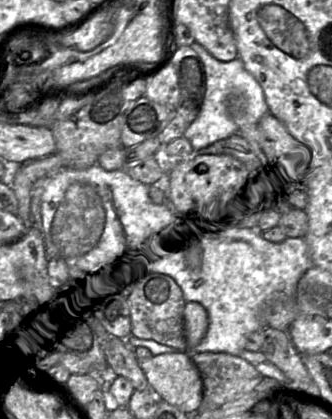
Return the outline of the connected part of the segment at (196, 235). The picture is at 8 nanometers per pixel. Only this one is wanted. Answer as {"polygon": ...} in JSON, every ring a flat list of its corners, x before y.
{"polygon":[[95,164,95,165,93,165,89,168,86,168,86,169,74,169,74,168,61,169,59,171,52,173,51,175,46,176,46,177,41,178,41,179,45,179,45,187,41,190,40,202,41,202,41,216,42,216,42,233,43,233,43,240,44,240,44,246,45,246,46,258,47,258,48,261,52,260,52,259,63,259,66,262,69,270,71,271,71,279,77,279,77,280,88,283,97,292,98,296,104,295,104,294,107,294,107,293,111,293,111,292,118,292,118,289,120,288,120,286,129,279,137,279,137,278,139,278,141,276,145,276,145,275,167,276,167,277,173,279,178,284,178,286,181,288,182,293,183,293,183,297,184,297,186,303,187,302,198,302,202,306,204,306,205,309,207,310,208,318,209,318,209,327,208,327,207,334,206,334,205,338,201,341,201,343,198,344,197,346,195,346,192,349,187,348,185,351,179,351,178,349,176,349,174,347,165,346,165,345,160,344,160,343,158,343,154,340,140,339,140,338,137,338,135,336,129,337,130,345,132,345,134,347,146,347,151,351,153,356,156,356,156,355,159,355,159,354,179,353,179,352,192,353,192,354,193,353,200,353,200,352,228,353,228,354,231,354,231,355,234,355,234,356,239,356,239,354,245,349,246,337,252,332,265,329,265,327,262,327,262,325,261,325,261,310,262,310,264,304,266,302,268,302,269,300,271,300,276,295,294,297,299,279,302,277,302,275,308,269,310,269,311,267,314,266,313,261,312,261,311,256,310,256,308,244,307,244,307,242,304,238,287,238,282,243,276,244,276,243,271,243,271,242,265,240,264,238,262,238,262,236,261,236,262,232,259,232,258,230,241,231,241,232,212,232,212,231,206,231,206,230,199,230,194,225,192,225,185,217,183,217,181,215,181,213,178,212,174,208,174,206,171,203,169,203,168,201,166,202,166,205,164,205,164,204,157,205,157,204,153,203,151,201,150,197,149,197,147,185,141,183,138,180,131,178,125,171,123,171,123,169,106,171,103,168,101,168,98,164]]}

